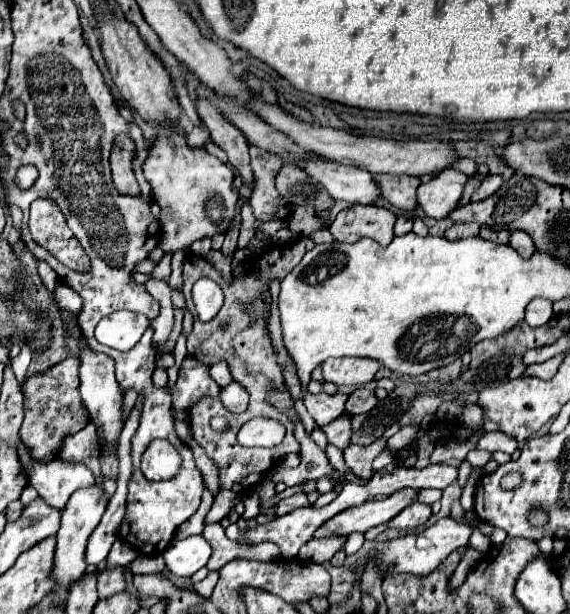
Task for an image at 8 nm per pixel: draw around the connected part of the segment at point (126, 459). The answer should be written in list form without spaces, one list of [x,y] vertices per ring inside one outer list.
[[[138,401],[132,407],[130,417],[126,419],[126,425],[122,429],[120,435],[120,443],[118,443],[118,457],[120,457],[120,475],[118,475],[118,489],[112,495],[108,509],[102,517],[102,521],[98,523],[98,527],[94,529],[94,533],[88,539],[86,545],[86,563],[88,565],[98,565],[100,561],[106,559],[112,543],[118,539],[118,527],[122,523],[124,517],[124,509],[126,509],[126,495],[128,495],[128,481],[130,481],[130,473],[132,473],[132,455],[130,455],[130,439],[134,435],[138,427]]]

